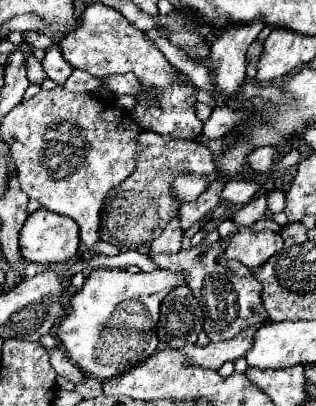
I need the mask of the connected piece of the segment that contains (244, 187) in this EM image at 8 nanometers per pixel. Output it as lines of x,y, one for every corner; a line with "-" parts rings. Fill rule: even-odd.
231,179
225,183
225,189
221,193
221,199
237,203
237,205
245,205
249,199
255,197
255,193
261,189
259,183
255,181
245,181
245,179

